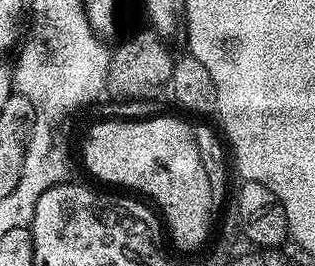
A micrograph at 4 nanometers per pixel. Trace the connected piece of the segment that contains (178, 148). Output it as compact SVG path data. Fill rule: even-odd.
M161 115L132 121L98 119L93 123L82 141L87 171L106 185L119 185L119 190L133 191L153 203L176 248L200 248L211 232L206 228L210 196L191 123Z

